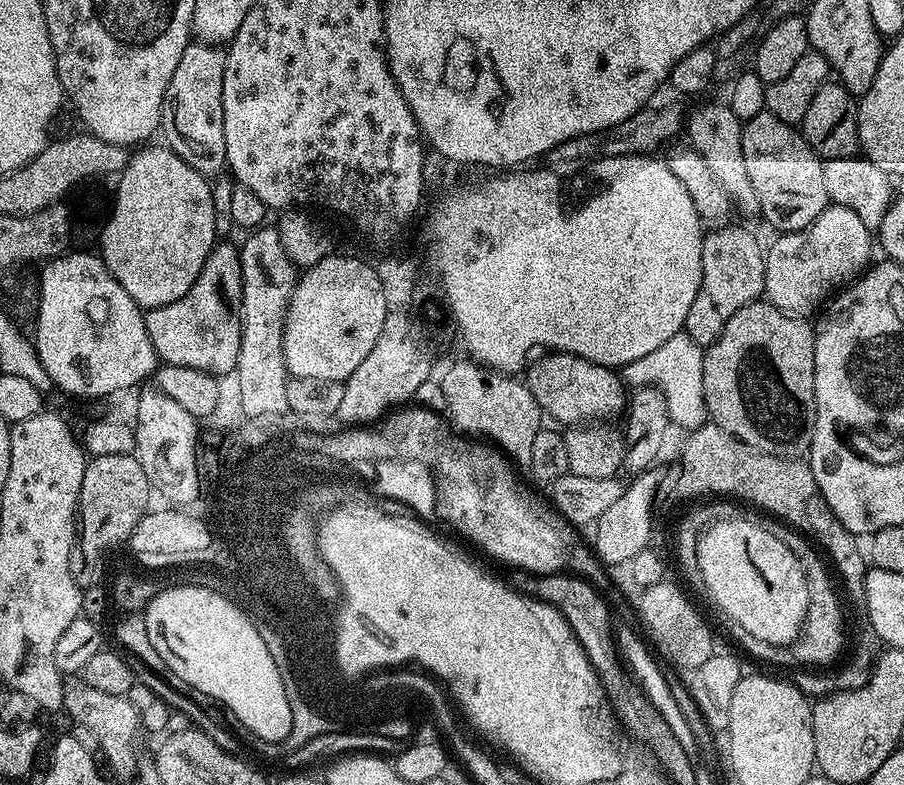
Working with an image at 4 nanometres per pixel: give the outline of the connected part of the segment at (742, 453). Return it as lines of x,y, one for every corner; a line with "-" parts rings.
711,422
691,429
687,436
688,441
680,452
680,465
677,466
676,473
669,480
667,477
663,481
664,492
668,491
676,500
690,500
688,502
695,501
695,496
708,496
704,498
727,498
741,505
753,504
754,507
768,512
764,514
783,522
800,522
805,519
807,502
818,492
811,464
800,458
775,456
766,454
754,446
746,446
746,442
734,438
729,432

